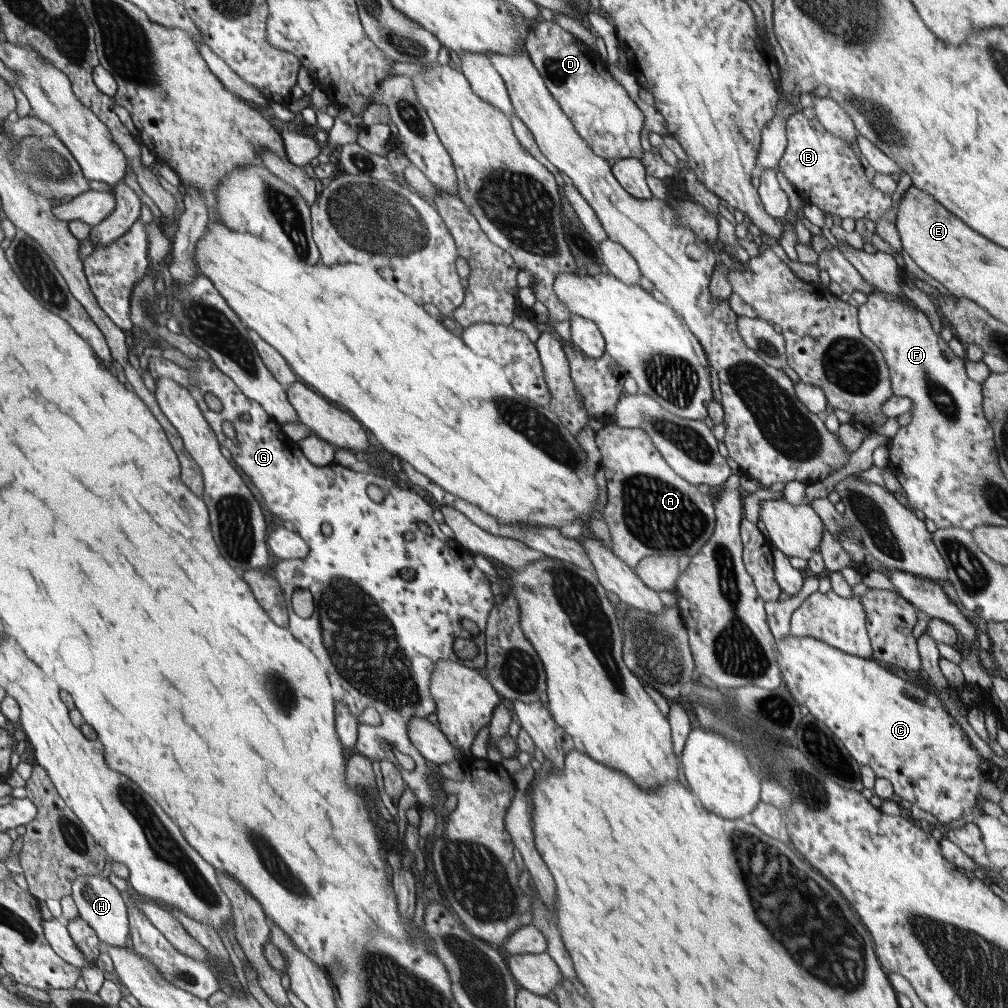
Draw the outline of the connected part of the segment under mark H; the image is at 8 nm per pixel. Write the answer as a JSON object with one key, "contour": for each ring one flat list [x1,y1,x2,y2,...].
{"contour":[[100,874,79,876,72,884,70,896,77,904,79,916,90,925,92,930,96,931,97,937,101,940,102,944,126,946,128,936,132,935,128,906,121,892,108,879,100,877]]}

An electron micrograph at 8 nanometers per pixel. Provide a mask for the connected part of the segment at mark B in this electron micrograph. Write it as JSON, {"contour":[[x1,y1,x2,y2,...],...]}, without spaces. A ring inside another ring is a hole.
{"contour":[[802,111,791,114,786,121,787,145,778,169,794,186,802,198,824,213,840,218,868,218,877,221,887,219,895,207,892,197,878,190,866,177,860,159,852,151,851,141,834,136,814,117,807,118]]}

